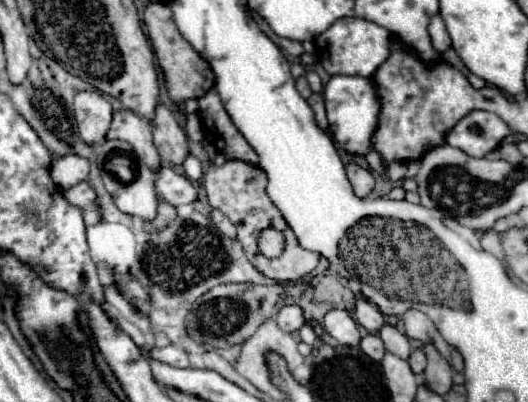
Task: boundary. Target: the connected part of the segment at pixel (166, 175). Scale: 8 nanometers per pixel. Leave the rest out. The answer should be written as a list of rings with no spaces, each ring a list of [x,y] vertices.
[[[160,166],[156,170],[156,192],[168,204],[190,204],[196,200],[196,190],[186,176],[176,174],[170,166]]]

